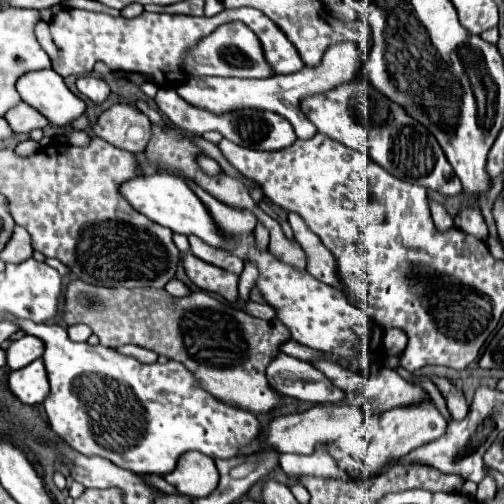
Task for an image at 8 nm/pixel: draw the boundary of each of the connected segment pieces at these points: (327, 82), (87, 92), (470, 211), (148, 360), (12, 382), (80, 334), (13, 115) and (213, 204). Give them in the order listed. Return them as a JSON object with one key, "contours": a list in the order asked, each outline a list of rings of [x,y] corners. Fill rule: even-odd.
{"contours":[[[[340,42],[338,46],[332,46],[324,54],[324,60],[318,68],[302,68],[300,72],[288,74],[288,76],[270,76],[264,80],[238,80],[238,78],[188,78],[182,86],[176,88],[176,92],[192,106],[210,110],[214,114],[224,114],[238,108],[258,108],[258,110],[270,110],[284,118],[288,118],[294,126],[298,138],[312,138],[318,130],[316,126],[300,114],[300,100],[304,96],[326,92],[342,82],[348,82],[356,76],[362,64],[362,48],[354,46],[352,42]]],[[[92,74],[80,76],[80,78],[76,80],[76,86],[78,86],[78,90],[80,90],[86,98],[90,98],[90,100],[96,102],[96,104],[104,102],[104,100],[108,98],[108,94],[110,94],[110,86],[108,86],[102,78],[96,78],[96,76],[92,76]]],[[[461,207],[454,218],[454,225],[476,238],[484,238],[484,240],[488,238],[488,226],[486,226],[482,212],[478,208]]],[[[128,344],[128,346],[120,346],[118,352],[136,358],[136,360],[142,362],[142,364],[154,364],[154,362],[158,360],[158,354],[156,354],[156,352],[146,350],[146,348],[138,348],[138,346],[132,346],[132,344]]],[[[34,360],[30,366],[10,372],[8,388],[22,404],[28,404],[28,406],[40,404],[50,390],[42,360]]],[[[82,324],[68,328],[68,336],[74,342],[86,342],[90,338],[90,334],[92,334],[92,330],[88,330],[88,326],[82,326]]],[[[20,102],[18,106],[10,108],[4,114],[4,118],[6,118],[6,122],[10,124],[10,128],[14,132],[30,132],[34,128],[48,126],[48,120],[38,110],[34,110],[32,106],[28,106],[26,102]]],[[[188,182],[192,192],[198,194],[198,198],[208,206],[210,214],[214,216],[218,228],[224,232],[226,238],[238,238],[240,234],[254,230],[256,226],[256,216],[250,210],[240,210],[240,208],[232,208],[224,202],[218,202],[214,196],[210,196],[206,190],[198,188],[196,182]]]]}

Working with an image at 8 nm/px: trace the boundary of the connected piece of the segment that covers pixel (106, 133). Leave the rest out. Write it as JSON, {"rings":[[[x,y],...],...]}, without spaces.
{"rings":[[[114,104],[100,114],[92,126],[94,134],[112,142],[118,148],[124,148],[132,154],[142,154],[150,140],[150,120],[130,104]]]}

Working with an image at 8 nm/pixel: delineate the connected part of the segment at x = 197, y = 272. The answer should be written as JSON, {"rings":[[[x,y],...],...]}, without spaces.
{"rings":[[[188,252],[182,254],[182,266],[184,266],[184,272],[188,274],[188,278],[192,280],[192,284],[196,284],[200,290],[220,294],[228,302],[238,300],[238,276],[234,276],[226,270],[210,268],[210,264],[194,258]]]}

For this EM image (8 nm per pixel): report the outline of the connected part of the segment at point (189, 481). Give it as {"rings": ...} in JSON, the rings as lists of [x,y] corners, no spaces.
{"rings":[[[184,452],[178,458],[174,472],[164,476],[180,494],[202,498],[218,486],[218,470],[210,456],[200,452]]]}

